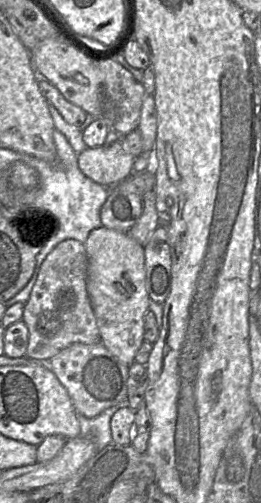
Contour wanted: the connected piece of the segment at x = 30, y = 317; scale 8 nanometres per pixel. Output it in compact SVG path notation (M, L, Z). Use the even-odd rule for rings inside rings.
M66 239L47 255L24 305L22 321L29 333L27 357L49 361L74 343L101 343L96 317L87 293L87 271L86 249L78 240Z

